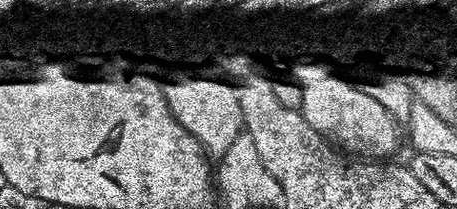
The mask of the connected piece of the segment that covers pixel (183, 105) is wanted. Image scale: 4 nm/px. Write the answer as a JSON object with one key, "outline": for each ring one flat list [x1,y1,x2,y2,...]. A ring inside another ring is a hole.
{"outline":[[179,77,176,81,166,82,163,85,163,94,177,123,181,123,181,127,185,127,185,131,194,135,212,158,222,157,225,151,229,151,229,143,233,143,233,139,237,139,239,134,244,132,241,103,237,103,237,91,226,79,218,81,215,77]]}

